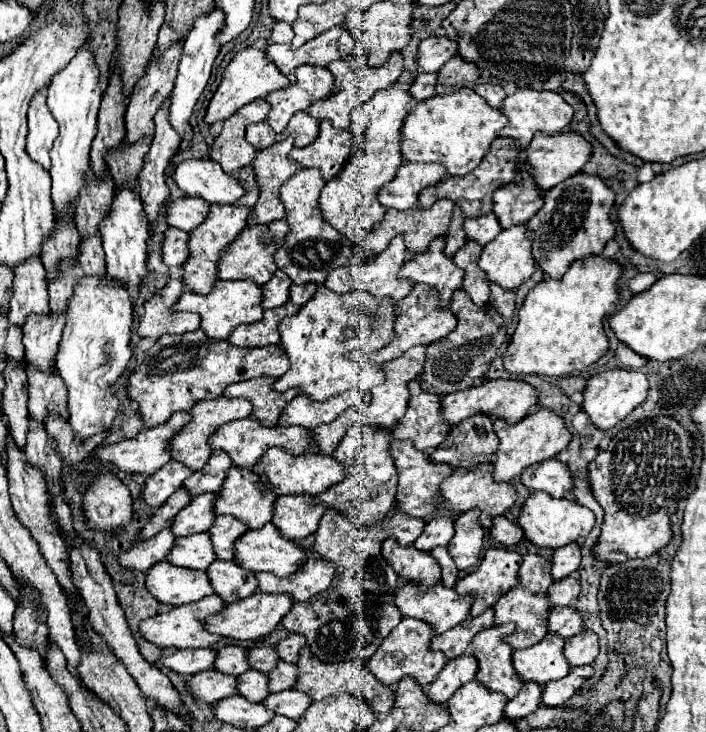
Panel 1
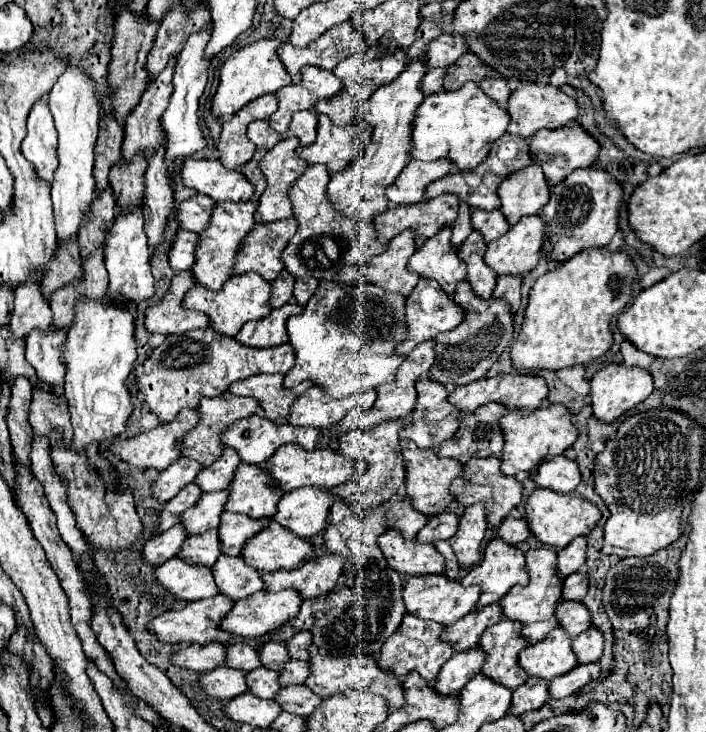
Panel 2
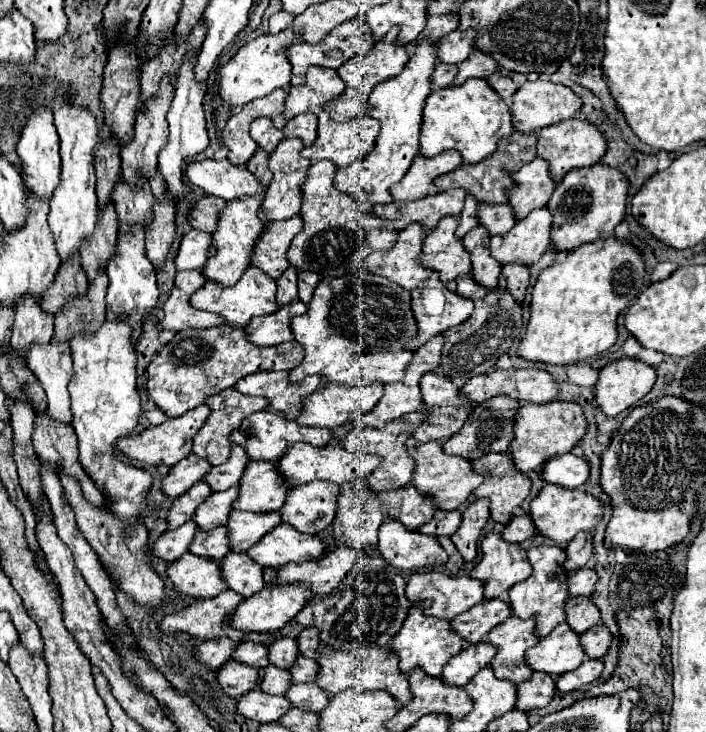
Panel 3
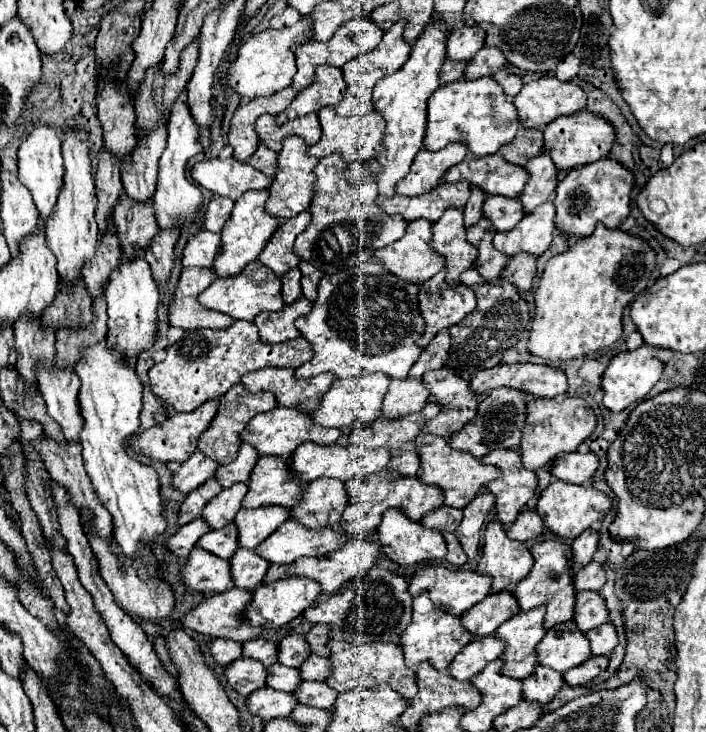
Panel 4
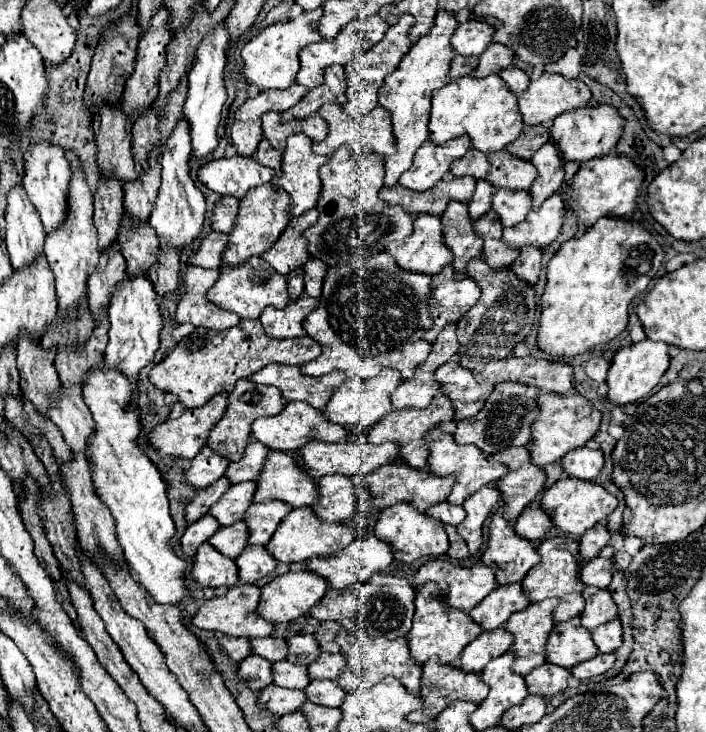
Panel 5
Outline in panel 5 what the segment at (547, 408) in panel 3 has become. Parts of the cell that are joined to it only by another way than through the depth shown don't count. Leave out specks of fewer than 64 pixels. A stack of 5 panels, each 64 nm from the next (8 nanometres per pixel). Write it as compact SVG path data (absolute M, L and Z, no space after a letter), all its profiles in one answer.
M546 392L540 396L540 416L532 424L532 462L546 466L552 462L558 462L566 452L584 446L588 440L592 440L600 428L602 412L584 396L570 394L570 396L556 396L552 392Z

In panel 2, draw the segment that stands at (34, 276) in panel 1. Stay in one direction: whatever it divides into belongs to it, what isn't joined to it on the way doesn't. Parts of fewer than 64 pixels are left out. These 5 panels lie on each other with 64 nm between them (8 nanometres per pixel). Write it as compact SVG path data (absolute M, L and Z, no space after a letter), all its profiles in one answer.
M24 284L16 288L14 312L10 318L12 338L26 340L32 330L48 332L52 326L52 310L40 294L38 284Z

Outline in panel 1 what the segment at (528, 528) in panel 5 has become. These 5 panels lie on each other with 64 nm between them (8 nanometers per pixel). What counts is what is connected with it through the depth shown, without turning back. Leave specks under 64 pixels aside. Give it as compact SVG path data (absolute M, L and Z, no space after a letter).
M504 516L494 518L494 526L490 528L490 536L502 546L514 546L520 540L524 540L524 532L522 532L520 524L516 524L516 520L508 520Z

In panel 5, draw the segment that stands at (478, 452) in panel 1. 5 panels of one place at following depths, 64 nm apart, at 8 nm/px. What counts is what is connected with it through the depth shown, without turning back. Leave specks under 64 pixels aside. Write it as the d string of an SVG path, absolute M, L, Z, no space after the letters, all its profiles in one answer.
M512 382L496 384L484 408L476 416L458 422L454 440L458 444L476 444L486 454L496 454L508 446L530 446L532 422L536 422L536 416L540 416L538 396L540 388L532 388L532 384L512 384Z

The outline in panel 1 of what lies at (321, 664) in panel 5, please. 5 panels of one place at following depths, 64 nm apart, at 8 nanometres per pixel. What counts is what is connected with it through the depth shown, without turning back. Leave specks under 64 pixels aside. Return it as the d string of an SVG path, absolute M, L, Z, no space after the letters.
M278 662L278 666L272 672L268 672L270 692L280 692L280 690L286 690L286 688L292 688L296 684L296 676L298 676L296 664Z

